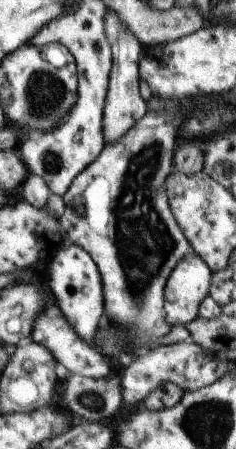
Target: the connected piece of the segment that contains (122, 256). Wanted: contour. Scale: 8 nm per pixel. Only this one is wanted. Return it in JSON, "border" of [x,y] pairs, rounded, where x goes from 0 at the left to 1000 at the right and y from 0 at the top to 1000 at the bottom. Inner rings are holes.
{"border":[[[805,236],[737,245],[623,245],[551,290],[492,316],[453,321],[381,370],[305,403],[280,432],[271,477],[250,486],[271,543],[314,541],[381,563],[432,615],[441,686],[462,717],[508,726],[542,753],[542,797],[623,784],[669,768],[678,753],[729,733],[695,708],[695,639],[729,601],[788,566],[835,566],[780,526],[720,468],[703,401],[733,385],[733,347],[754,323],[754,285]]]}

